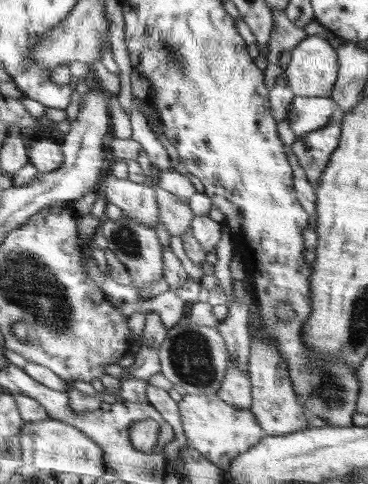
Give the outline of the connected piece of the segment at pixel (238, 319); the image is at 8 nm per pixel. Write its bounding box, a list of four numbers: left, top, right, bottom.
[218,300,250,373]

